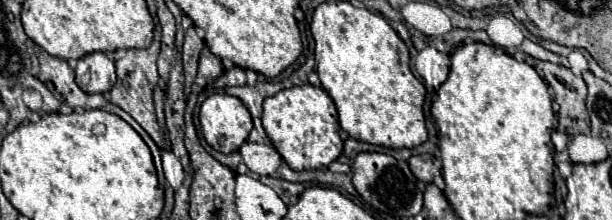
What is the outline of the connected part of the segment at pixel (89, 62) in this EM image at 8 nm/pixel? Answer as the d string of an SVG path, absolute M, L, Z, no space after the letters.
M90 53L82 57L76 65L76 81L80 83L82 75L90 73L90 83L82 87L86 93L104 93L110 91L112 85L116 83L116 73L114 73L114 63L106 57L106 53Z

